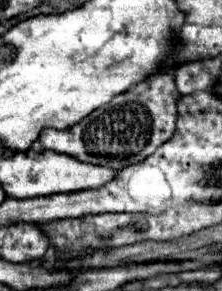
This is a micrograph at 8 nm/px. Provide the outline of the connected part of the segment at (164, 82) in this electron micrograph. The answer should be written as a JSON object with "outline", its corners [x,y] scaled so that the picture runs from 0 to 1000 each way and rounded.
{"outline":[[[703,247],[640,289],[604,289],[577,302],[577,316],[514,330],[495,357],[423,378],[405,399],[333,426],[333,440],[189,454],[180,488],[216,515],[342,536],[369,557],[550,584],[658,550],[712,502],[766,481],[784,460],[784,385],[802,344],[811,323],[793,309],[784,261]]]}

